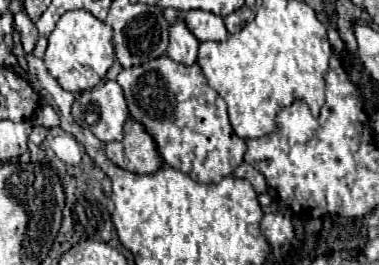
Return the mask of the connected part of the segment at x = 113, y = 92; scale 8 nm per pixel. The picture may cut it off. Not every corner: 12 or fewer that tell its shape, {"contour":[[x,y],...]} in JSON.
{"contour":[[105,80],[75,118],[101,142],[123,138],[129,110],[123,88]]}

